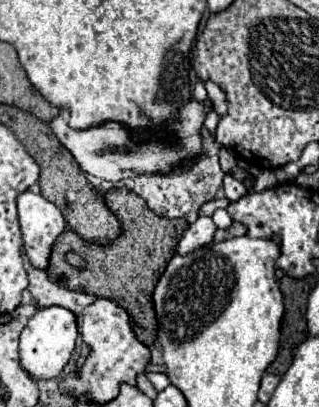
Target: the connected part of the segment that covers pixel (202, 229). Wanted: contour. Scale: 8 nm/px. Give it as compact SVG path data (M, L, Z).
M208 215L198 217L198 221L192 223L186 229L184 237L180 239L178 253L192 253L194 249L198 249L202 245L208 245L214 239L214 231L216 231L216 225L214 225L212 217L208 217Z

